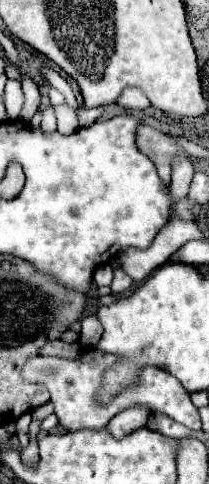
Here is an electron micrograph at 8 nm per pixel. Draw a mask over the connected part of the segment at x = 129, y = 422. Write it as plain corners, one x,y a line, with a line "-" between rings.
134,407
134,409
126,409
122,413
118,413
110,423
108,423
108,431
116,437
122,439
128,433
146,427
150,411
146,411
144,407

